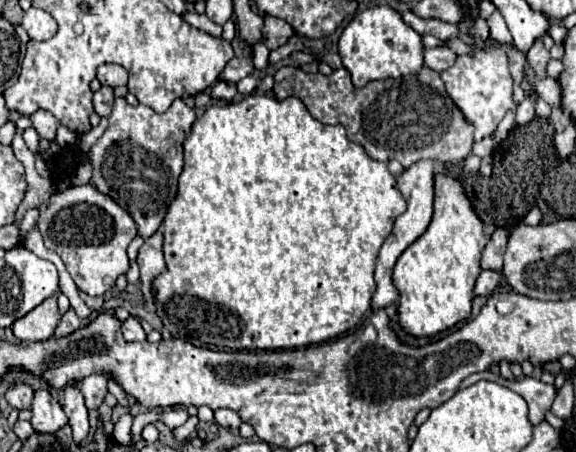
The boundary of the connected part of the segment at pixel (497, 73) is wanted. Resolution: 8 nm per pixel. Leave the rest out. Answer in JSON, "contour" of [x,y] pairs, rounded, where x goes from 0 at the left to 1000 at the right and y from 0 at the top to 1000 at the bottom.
{"contour":[[[851,84],[840,111],[823,111],[823,124],[795,124],[792,142],[764,164],[774,186],[774,204],[781,208],[788,230],[806,248],[809,265],[823,274],[823,310],[854,301],[878,243],[896,243],[896,226],[889,221],[889,168],[878,128],[882,106],[889,102],[865,97]]]}

